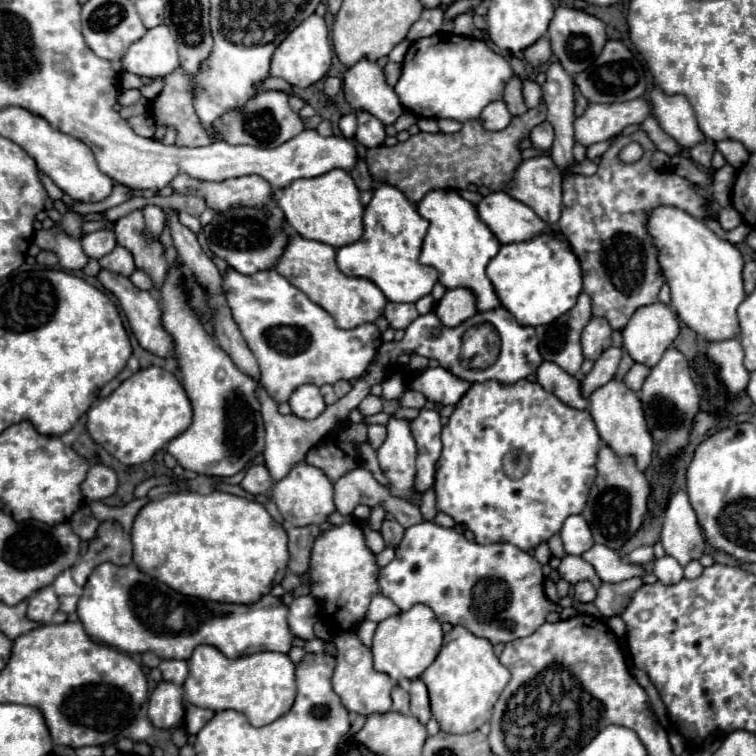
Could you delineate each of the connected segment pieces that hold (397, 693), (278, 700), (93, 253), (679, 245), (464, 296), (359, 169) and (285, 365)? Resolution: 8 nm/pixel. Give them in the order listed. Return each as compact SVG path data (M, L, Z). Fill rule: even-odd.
M396 686L392 690L392 710L394 712L400 712L400 714L408 714L408 702L410 702L410 696L404 688Z
M202 644L188 660L190 674L184 682L186 700L194 706L214 712L238 710L246 714L252 726L266 726L282 712L290 710L296 696L296 668L288 654L282 652L256 652L240 658L226 658L216 646Z
M98 230L92 234L86 234L82 238L82 250L88 258L100 260L102 256L110 254L116 248L116 236L112 230Z
M672 206L656 208L650 214L648 232L656 240L658 262L670 286L672 308L678 318L708 342L736 338L740 334L736 308L746 298L742 282L744 260L738 248L720 240L704 220L696 220Z
M468 288L446 290L444 298L436 304L434 312L442 320L442 324L454 328L454 326L462 324L462 320L466 320L466 318L470 318L470 316L474 316L478 312L476 296Z
M362 158L356 160L356 166L350 170L350 176L354 178L354 182L356 182L356 186L358 186L360 190L368 190L368 188L374 186L372 176L370 176L370 172L368 172L368 168L366 168L366 162L364 162Z
M230 270L224 276L224 294L248 348L254 352L260 364L262 384L278 404L288 402L292 392L302 384L322 386L322 384L336 384L338 380L352 380L364 376L378 348L382 346L382 332L374 322L360 324L352 330L338 328L334 318L324 308L314 304L304 292L294 288L276 270L262 270L256 272L254 276L244 276L236 270Z

